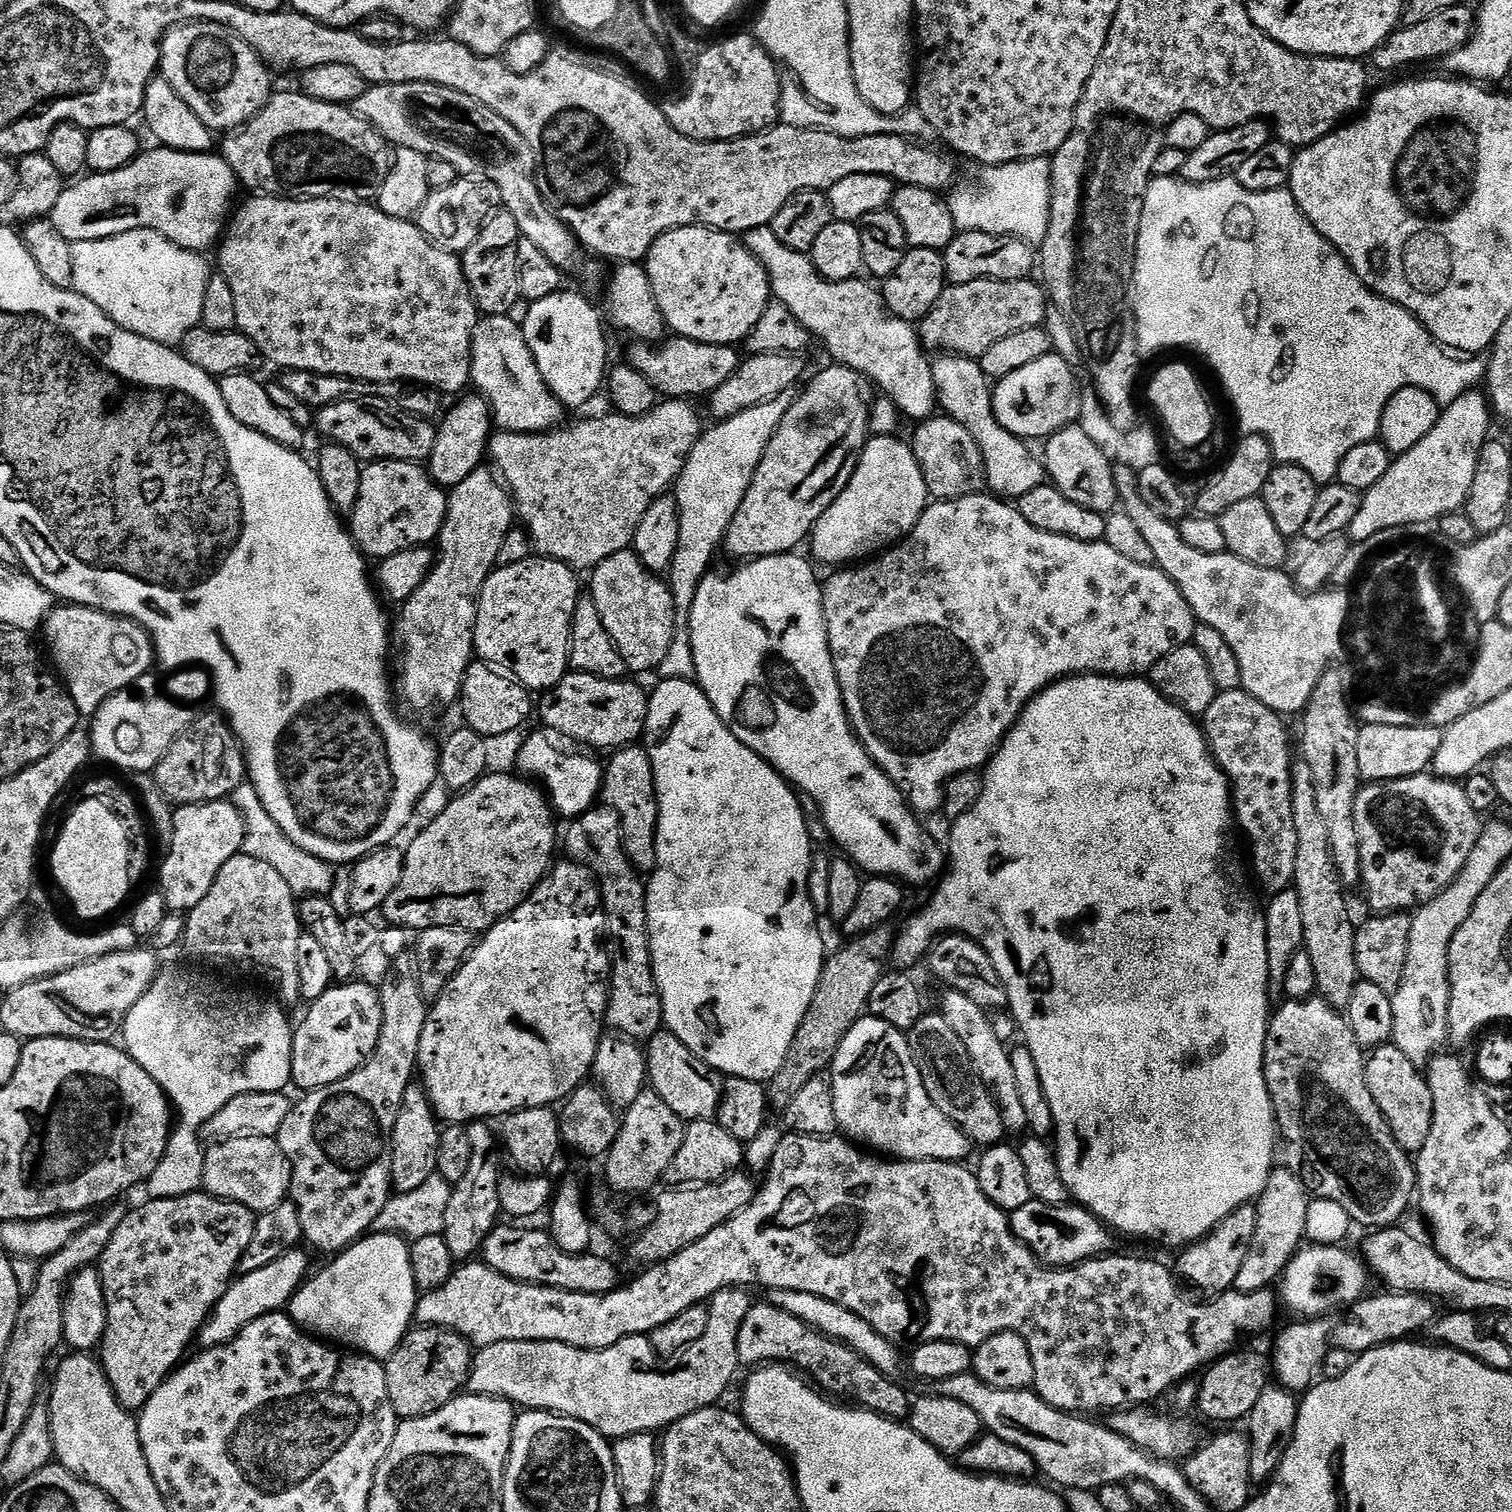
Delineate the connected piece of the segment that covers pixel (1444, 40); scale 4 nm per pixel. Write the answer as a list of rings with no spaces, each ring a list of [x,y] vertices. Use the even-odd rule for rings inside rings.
[[[1467,3],[1462,6],[1450,6],[1436,12],[1426,22],[1404,24],[1389,34],[1370,54],[1371,67],[1380,72],[1400,72],[1403,68],[1412,68],[1415,64],[1428,64],[1431,60],[1443,61],[1445,56],[1454,54],[1476,31],[1476,12]]]

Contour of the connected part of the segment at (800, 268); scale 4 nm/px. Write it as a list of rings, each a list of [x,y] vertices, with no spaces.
[[[772,227],[755,228],[743,233],[742,242],[758,258],[758,262],[768,275],[768,287],[771,295],[784,304],[806,326],[817,341],[824,340],[824,348],[833,357],[835,363],[845,364],[858,374],[868,377],[883,395],[889,396],[898,406],[901,417],[912,419],[912,422],[931,420],[938,412],[936,383],[932,373],[932,360],[920,342],[919,331],[909,321],[893,316],[884,305],[884,298],[879,287],[871,288],[864,278],[855,280],[828,280],[814,266],[811,255],[807,252],[790,250],[774,235]]]

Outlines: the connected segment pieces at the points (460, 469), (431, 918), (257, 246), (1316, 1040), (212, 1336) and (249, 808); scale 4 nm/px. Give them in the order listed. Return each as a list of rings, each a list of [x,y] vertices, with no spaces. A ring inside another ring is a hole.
[[[471,395],[460,398],[465,400],[458,401],[449,412],[447,409],[443,413],[436,429],[432,459],[426,464],[432,480],[445,490],[457,488],[462,482],[466,482],[466,478],[470,478],[470,474],[474,474],[474,470],[481,467],[488,456],[490,409],[483,396]]]
[[[496,772],[493,774],[485,774],[476,784],[473,784],[471,788],[467,791],[461,791],[459,795],[455,798],[452,798],[449,804],[446,806],[442,814],[438,815],[438,818],[434,820],[434,822],[430,823],[430,826],[422,830],[417,834],[417,837],[410,841],[407,845],[405,854],[404,854],[404,869],[402,870],[402,882],[398,882],[397,888],[394,889],[394,894],[390,894],[390,898],[386,898],[386,902],[384,903],[384,907],[382,909],[382,916],[385,916],[387,923],[394,928],[402,928],[407,930],[423,930],[425,928],[462,928],[466,932],[471,932],[473,934],[483,934],[488,931],[489,928],[494,927],[497,920],[503,920],[505,916],[509,916],[517,906],[524,903],[525,900],[528,899],[528,896],[531,894],[537,886],[539,886],[541,880],[544,879],[545,876],[548,875],[550,869],[553,867],[554,859],[552,860],[552,855],[555,854],[556,848],[558,852],[558,832],[556,836],[556,823],[558,823],[557,817],[554,815],[554,809],[545,793],[541,791],[539,787],[531,779],[525,778],[519,774],[513,774],[511,776],[508,772]]]
[[[256,194],[251,198],[253,200],[246,201],[240,209],[235,209],[227,225],[226,235],[218,248],[218,272],[226,278],[226,282],[230,282],[230,291],[234,294],[234,307],[238,313],[236,328],[246,338],[250,338],[254,346],[258,346],[261,357],[267,363],[269,360],[270,363],[277,364],[277,369],[280,370],[310,370],[314,374],[365,380],[368,384],[422,384],[425,388],[435,388],[441,394],[460,391],[463,393],[463,388],[469,387],[472,379],[472,339],[482,316],[464,277],[463,259],[457,253],[437,246],[420,229],[419,223],[394,218],[375,203],[355,204],[355,199],[331,196],[310,200]]]
[[[1313,998],[1311,1000],[1290,1000],[1285,999],[1284,1005],[1280,1009],[1271,1013],[1268,1021],[1268,1033],[1264,1043],[1264,1081],[1268,1087],[1268,1093],[1272,1099],[1272,1111],[1276,1114],[1279,1135],[1288,1143],[1287,1167],[1304,1184],[1309,1193],[1317,1200],[1329,1200],[1338,1202],[1346,1214],[1350,1214],[1353,1225],[1360,1224],[1367,1230],[1379,1230],[1381,1228],[1391,1228],[1401,1223],[1404,1211],[1408,1208],[1408,1203],[1413,1203],[1416,1190],[1416,1170],[1409,1153],[1403,1152],[1394,1142],[1392,1135],[1388,1133],[1388,1124],[1382,1118],[1374,1098],[1370,1098],[1370,1090],[1366,1086],[1366,1074],[1364,1073],[1364,1061],[1366,1059],[1365,1049],[1360,1047],[1359,1042],[1354,1038],[1354,1030],[1350,1030],[1347,1019],[1337,1009],[1331,1008],[1326,1001]]]
[[[293,1250],[282,1254],[282,1258],[270,1262],[270,1266],[262,1266],[262,1270],[254,1270],[254,1274],[233,1279],[226,1294],[222,1294],[222,1298],[215,1304],[207,1320],[200,1327],[199,1347],[201,1349],[217,1348],[223,1344],[229,1344],[243,1328],[250,1326],[250,1322],[262,1318],[267,1312],[281,1311],[310,1272],[307,1256],[309,1253],[300,1251]]]
[[[251,782],[239,784],[232,791],[230,803],[243,814],[245,827],[241,848],[243,855],[269,863],[285,879],[292,892],[299,897],[331,893],[335,872],[333,865],[320,860],[308,851],[303,851],[296,843],[291,842],[290,838],[286,838],[285,832],[262,806],[262,798],[258,798],[258,790]]]

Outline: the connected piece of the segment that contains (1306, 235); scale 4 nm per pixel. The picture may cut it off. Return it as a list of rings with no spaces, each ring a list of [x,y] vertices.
[[[1158,176],[1151,181],[1150,194],[1144,198],[1140,219],[1136,333],[1141,353],[1160,352],[1163,348],[1193,348],[1198,355],[1205,356],[1236,407],[1236,416],[1240,419],[1239,431],[1250,436],[1266,437],[1272,447],[1272,455],[1279,463],[1302,466],[1302,470],[1309,472],[1320,486],[1336,480],[1342,458],[1346,458],[1346,454],[1350,454],[1354,446],[1362,446],[1362,442],[1370,442],[1379,437],[1382,410],[1386,410],[1386,402],[1390,402],[1390,398],[1394,398],[1398,390],[1426,390],[1426,394],[1433,396],[1437,404],[1447,406],[1462,398],[1462,394],[1473,391],[1479,385],[1476,383],[1479,380],[1481,383],[1488,374],[1488,361],[1483,355],[1461,358],[1445,350],[1426,331],[1417,316],[1411,316],[1402,306],[1370,291],[1360,281],[1358,274],[1354,274],[1342,253],[1328,240],[1324,240],[1322,234],[1318,234],[1316,227],[1308,221],[1306,214],[1302,214],[1288,188],[1251,192],[1234,178],[1201,184],[1187,184],[1183,178],[1174,176]]]

